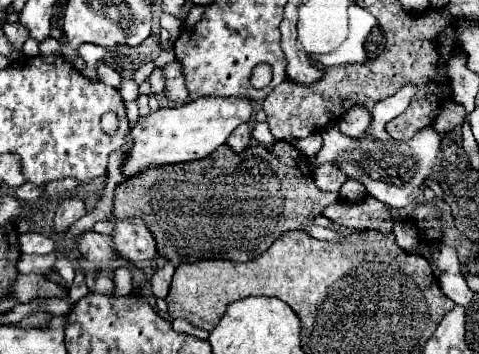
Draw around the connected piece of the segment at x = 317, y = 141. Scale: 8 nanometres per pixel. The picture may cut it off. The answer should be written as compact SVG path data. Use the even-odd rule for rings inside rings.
M311 134L307 138L299 138L297 140L297 148L303 152L303 154L317 154L317 150L321 150L323 146L323 138L321 134Z

